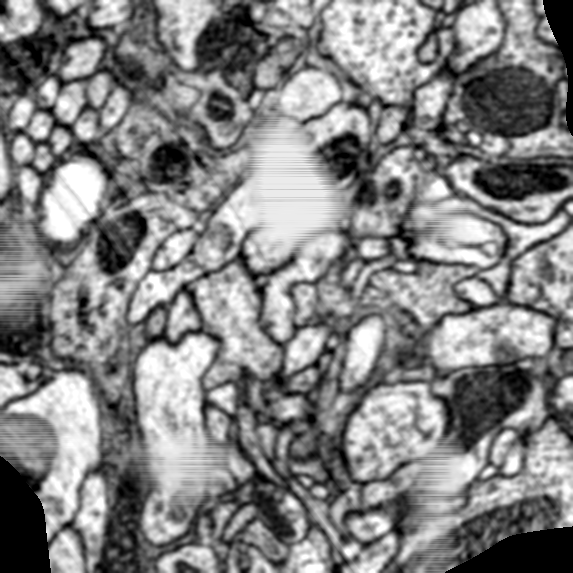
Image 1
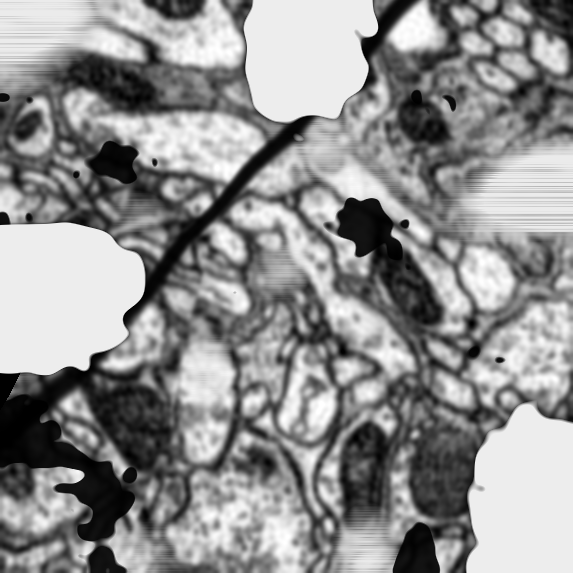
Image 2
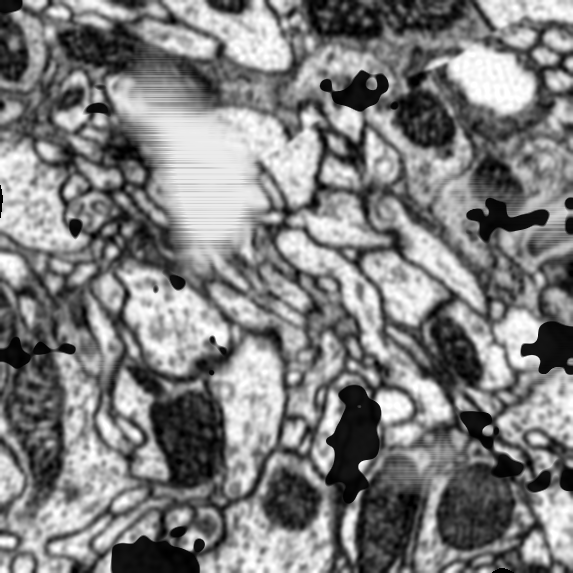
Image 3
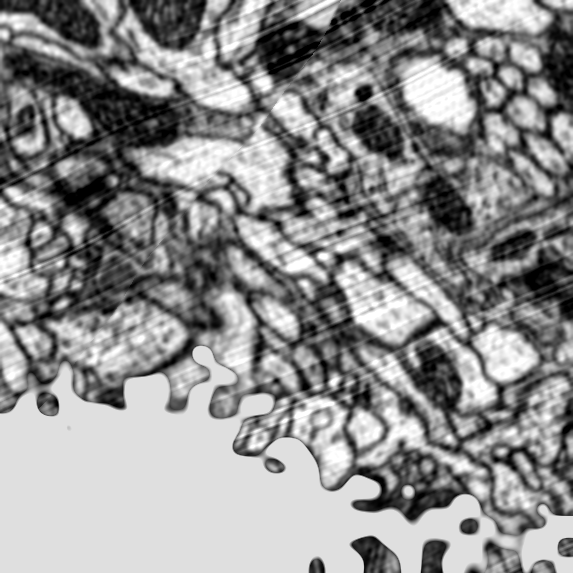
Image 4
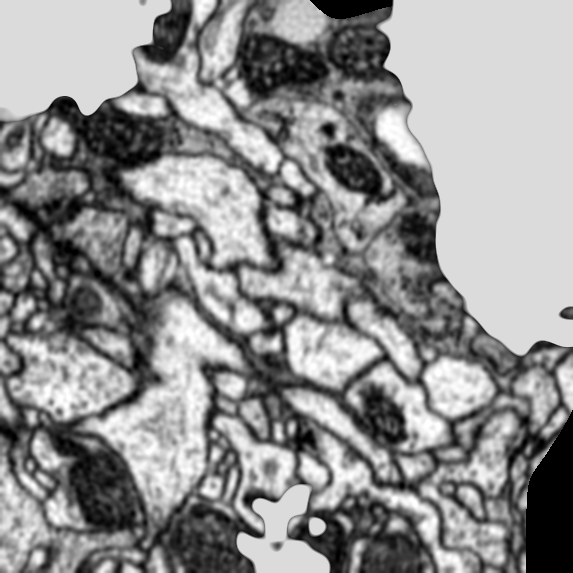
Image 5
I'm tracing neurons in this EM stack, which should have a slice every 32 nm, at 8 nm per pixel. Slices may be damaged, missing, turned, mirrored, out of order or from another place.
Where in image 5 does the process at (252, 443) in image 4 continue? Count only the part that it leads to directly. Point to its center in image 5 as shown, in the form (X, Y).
(212, 488)

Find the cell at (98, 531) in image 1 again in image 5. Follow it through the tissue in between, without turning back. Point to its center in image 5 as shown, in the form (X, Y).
(141, 104)

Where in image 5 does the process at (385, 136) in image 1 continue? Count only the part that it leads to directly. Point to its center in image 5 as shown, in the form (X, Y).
(415, 468)

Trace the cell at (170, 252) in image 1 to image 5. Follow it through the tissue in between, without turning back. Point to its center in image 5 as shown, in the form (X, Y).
(290, 172)

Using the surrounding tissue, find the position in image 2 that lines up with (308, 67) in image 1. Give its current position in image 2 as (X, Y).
(512, 279)

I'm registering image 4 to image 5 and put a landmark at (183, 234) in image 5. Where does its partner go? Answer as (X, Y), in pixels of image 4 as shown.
(223, 187)

